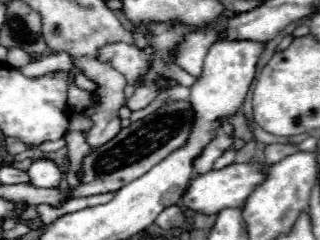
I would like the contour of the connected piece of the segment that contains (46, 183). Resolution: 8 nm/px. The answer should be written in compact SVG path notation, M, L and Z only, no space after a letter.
M36 160L28 170L26 170L30 184L36 188L58 188L62 182L62 172L52 160Z

